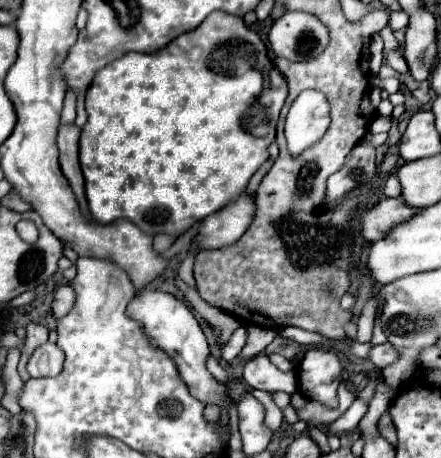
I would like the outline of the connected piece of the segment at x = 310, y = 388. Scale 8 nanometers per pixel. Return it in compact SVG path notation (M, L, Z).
M312 348L306 352L296 368L296 374L300 382L298 390L302 396L308 400L324 402L332 408L338 406L336 390L342 382L342 366L332 350Z

